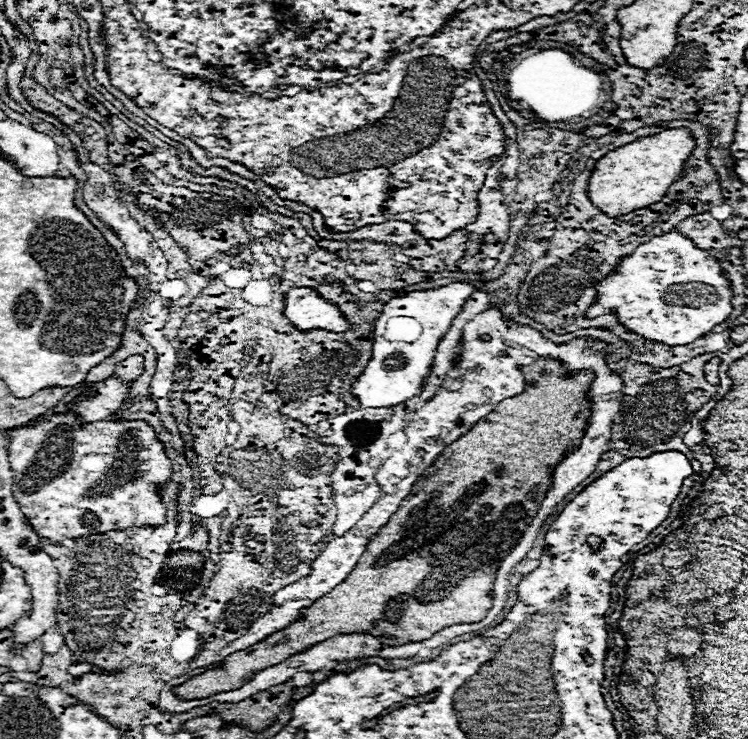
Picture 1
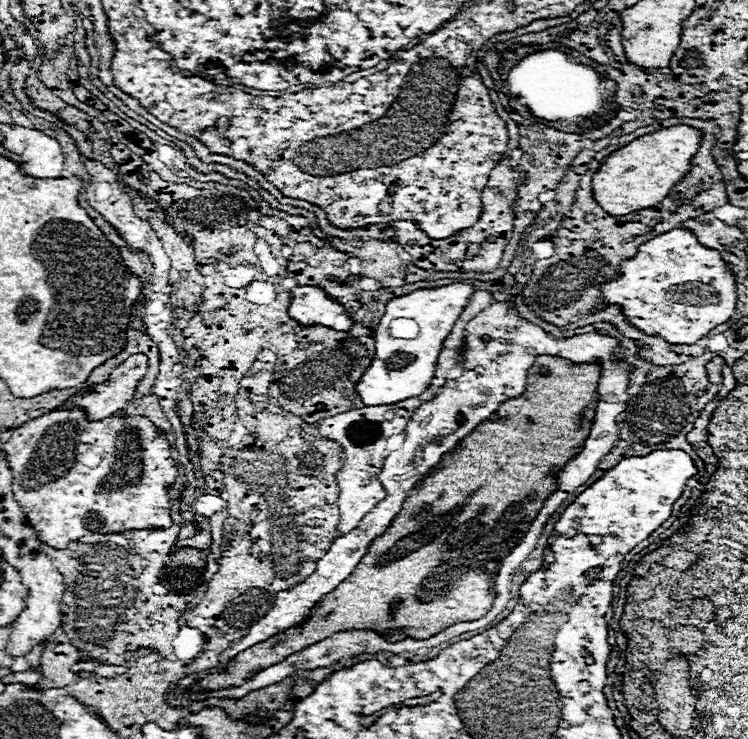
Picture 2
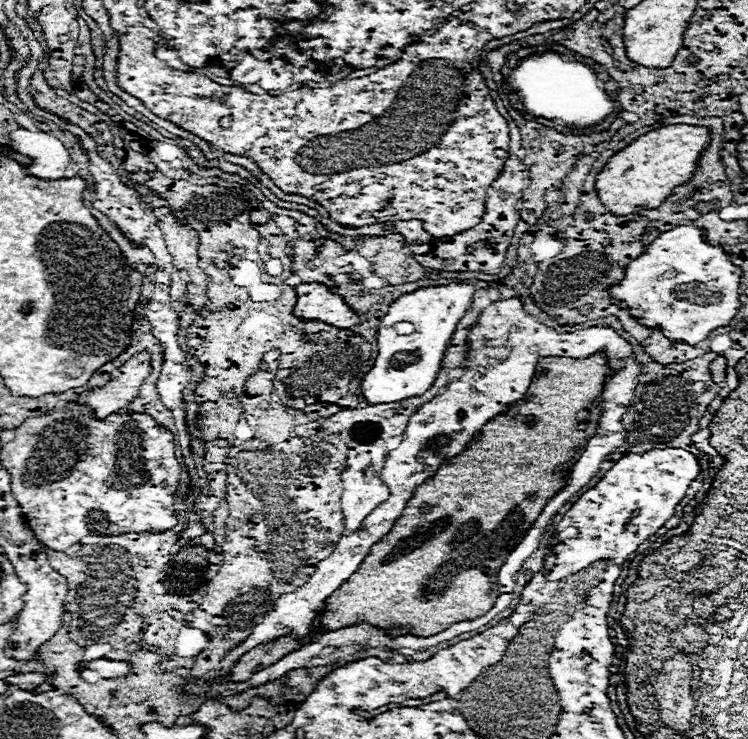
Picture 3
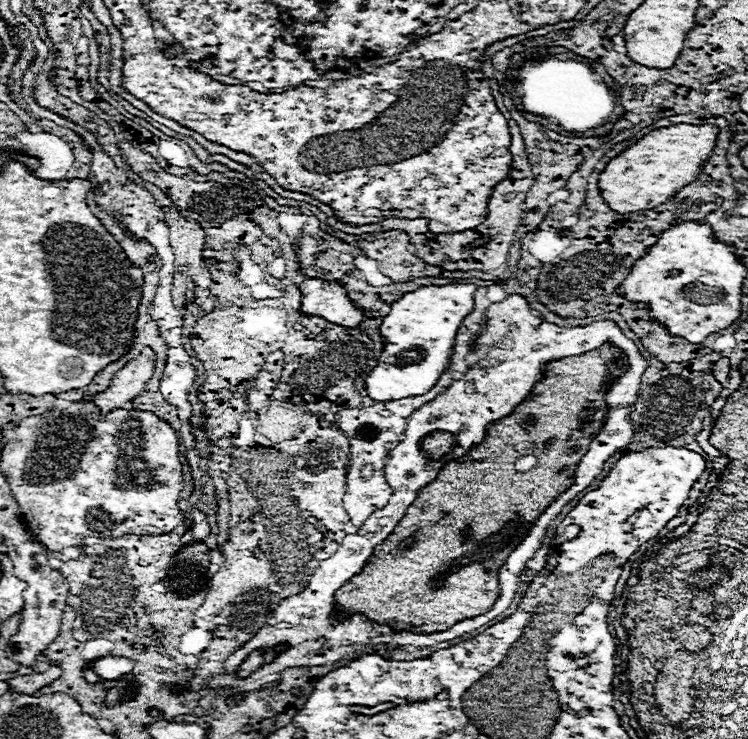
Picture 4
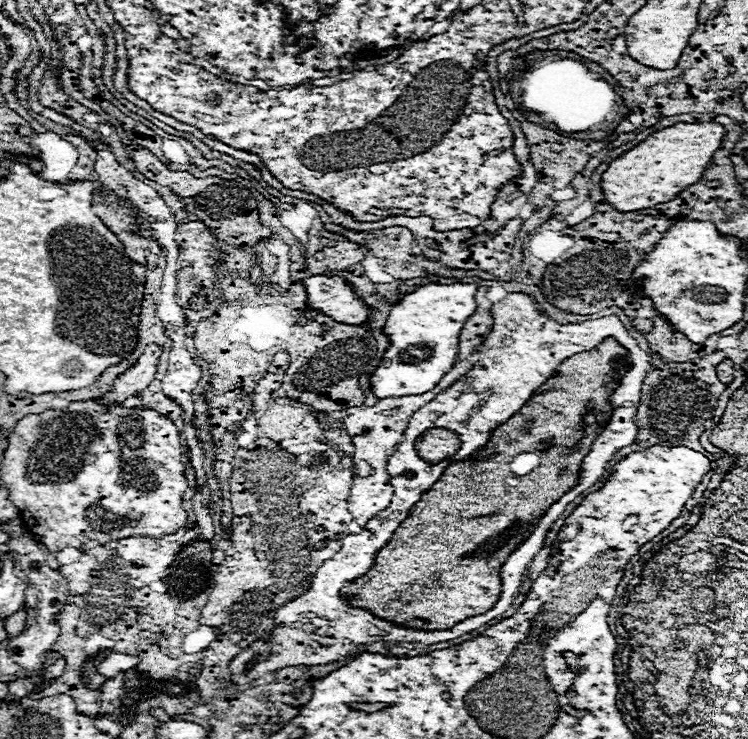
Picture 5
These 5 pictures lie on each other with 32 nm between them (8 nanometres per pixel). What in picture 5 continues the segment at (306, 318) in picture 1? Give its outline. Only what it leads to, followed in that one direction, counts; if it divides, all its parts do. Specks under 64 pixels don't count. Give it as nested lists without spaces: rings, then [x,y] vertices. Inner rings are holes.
[[[310,276],[304,284],[308,304],[326,316],[346,324],[364,324],[370,318],[370,308],[342,276]]]

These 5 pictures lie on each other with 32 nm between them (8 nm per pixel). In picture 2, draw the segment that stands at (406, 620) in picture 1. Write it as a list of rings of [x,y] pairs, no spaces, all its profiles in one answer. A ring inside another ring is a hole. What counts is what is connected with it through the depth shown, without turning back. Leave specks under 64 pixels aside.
[[[540,356],[530,370],[526,392],[516,400],[504,402],[500,410],[482,422],[454,454],[444,454],[442,462],[432,468],[432,472],[418,486],[414,486],[398,518],[394,518],[390,528],[376,538],[376,542],[372,542],[374,546],[368,548],[368,554],[360,560],[354,574],[322,598],[302,630],[290,628],[284,634],[272,636],[270,640],[248,648],[230,660],[226,672],[206,676],[198,688],[216,690],[240,686],[258,670],[278,664],[286,656],[340,630],[372,628],[380,634],[388,634],[386,638],[390,642],[396,642],[408,636],[430,638],[452,624],[482,618],[492,608],[496,598],[494,582],[502,560],[510,554],[510,550],[514,550],[532,520],[538,516],[546,498],[552,490],[556,490],[556,472],[582,450],[584,440],[592,430],[592,422],[596,418],[598,380],[598,362],[572,364],[570,360],[562,360],[558,356]]]

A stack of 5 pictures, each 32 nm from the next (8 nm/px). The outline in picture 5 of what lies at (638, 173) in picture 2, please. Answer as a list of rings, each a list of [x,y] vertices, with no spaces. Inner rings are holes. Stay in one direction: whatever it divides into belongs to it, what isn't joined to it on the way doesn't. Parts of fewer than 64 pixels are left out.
[[[680,122],[654,132],[636,148],[610,162],[600,182],[606,202],[620,212],[632,212],[676,198],[686,186],[692,186],[702,178],[706,168],[712,164],[714,152],[722,146],[724,134],[726,128],[716,122]]]

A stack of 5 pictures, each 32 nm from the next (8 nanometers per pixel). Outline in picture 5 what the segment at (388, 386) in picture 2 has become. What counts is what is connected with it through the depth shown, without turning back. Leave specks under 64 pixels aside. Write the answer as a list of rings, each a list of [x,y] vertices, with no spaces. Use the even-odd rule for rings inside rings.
[[[424,284],[394,304],[384,334],[390,338],[390,350],[370,378],[372,392],[378,398],[398,398],[432,390],[440,378],[450,372],[458,360],[458,342],[464,322],[476,310],[478,284]]]

